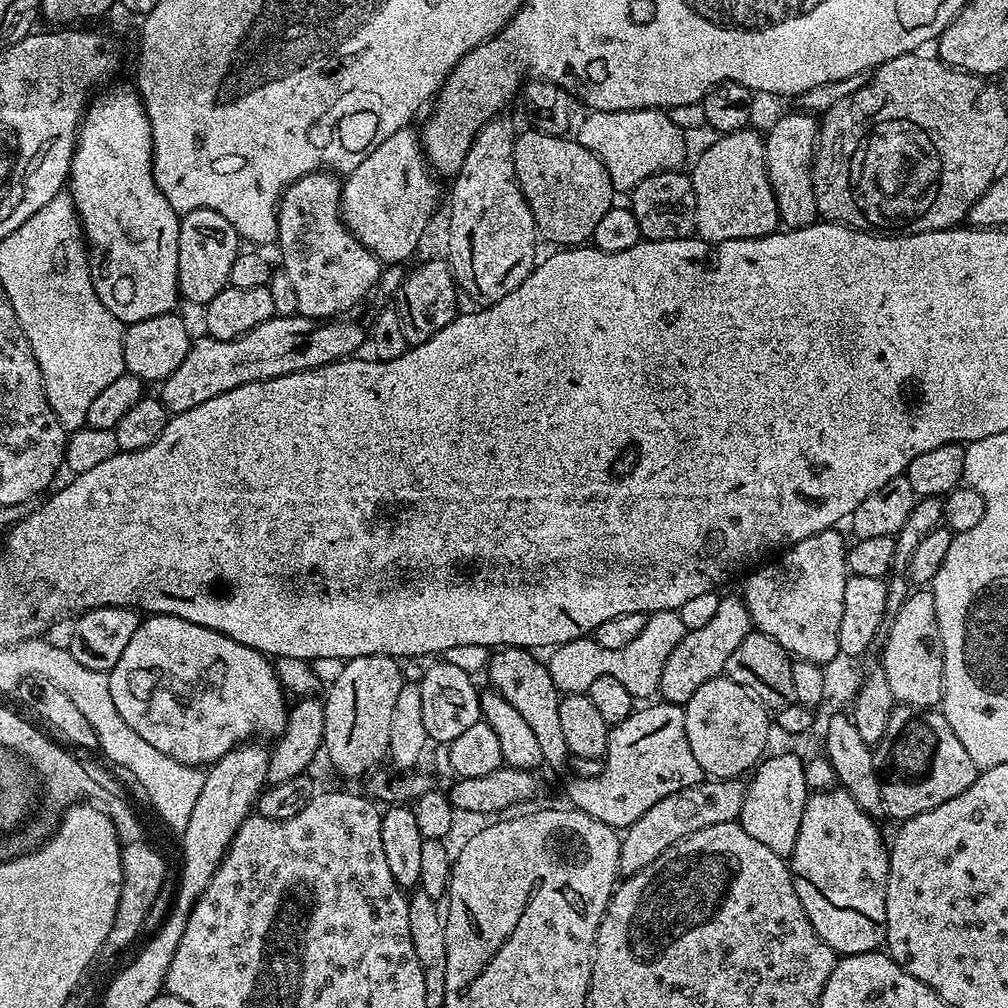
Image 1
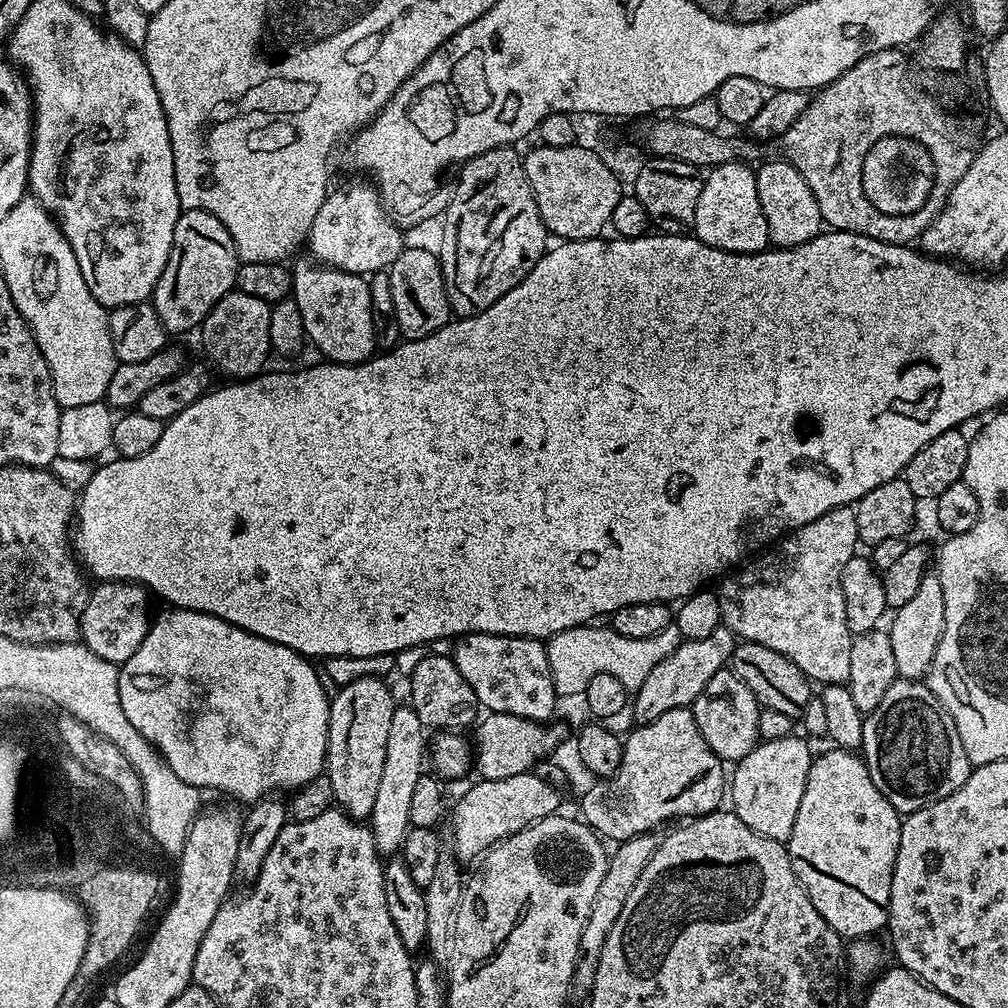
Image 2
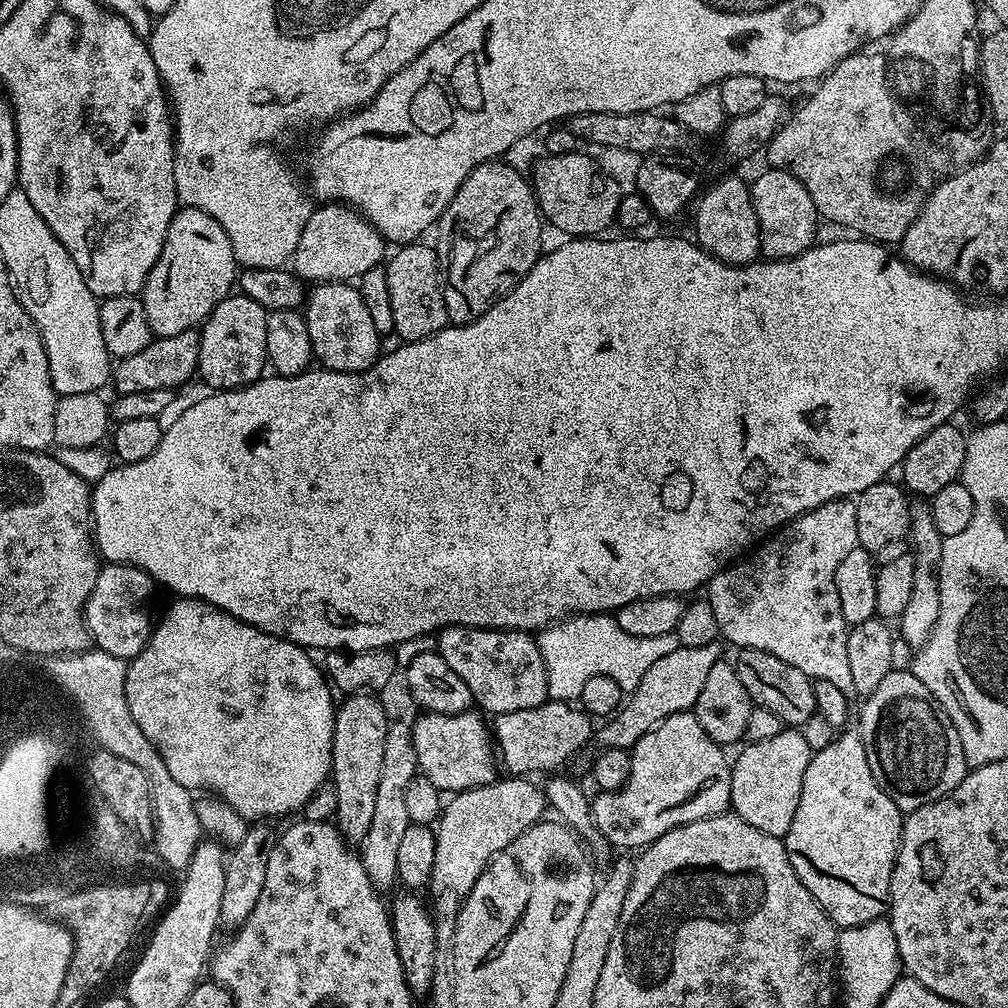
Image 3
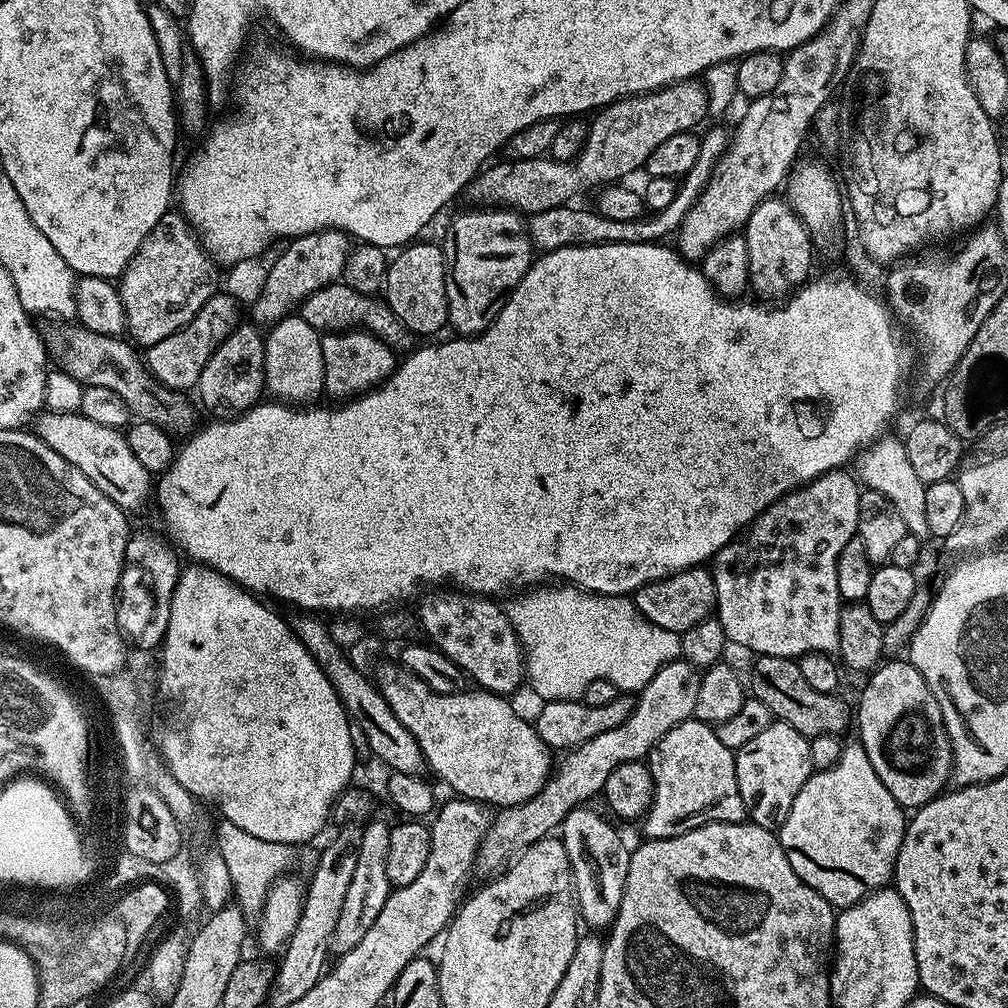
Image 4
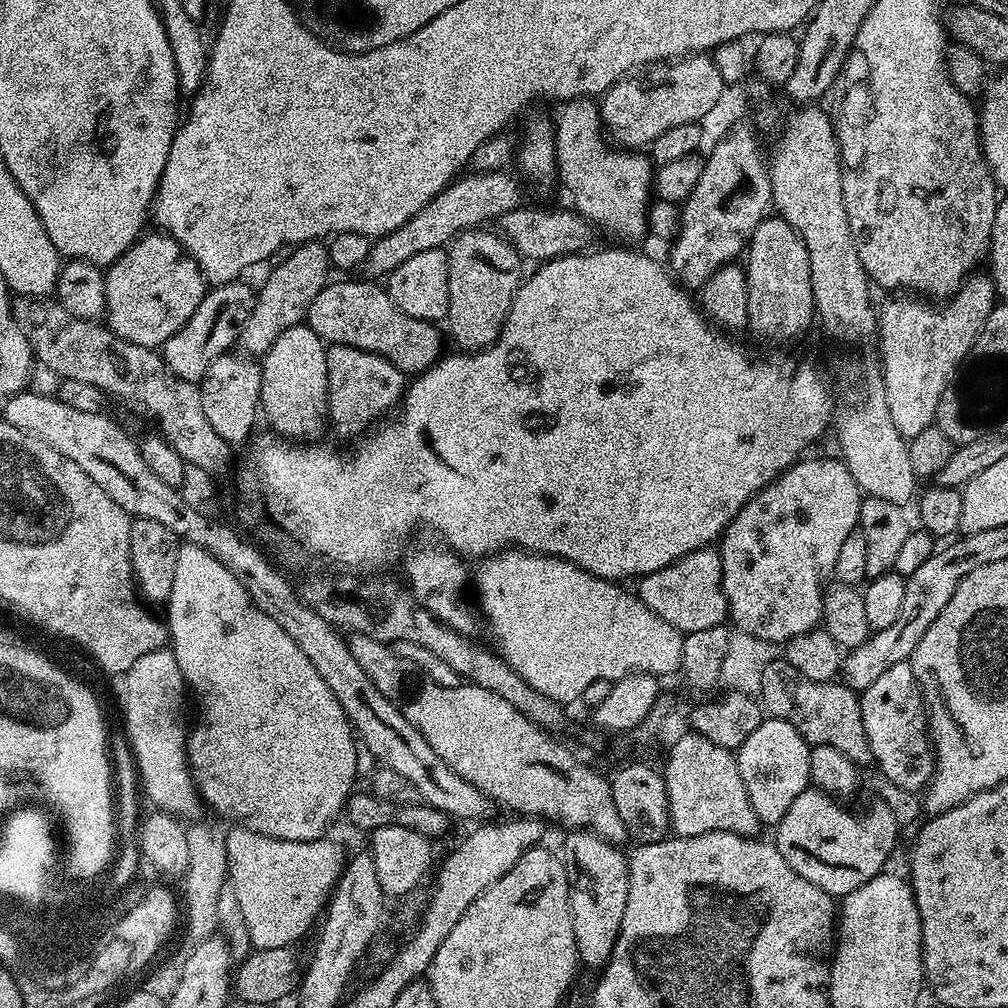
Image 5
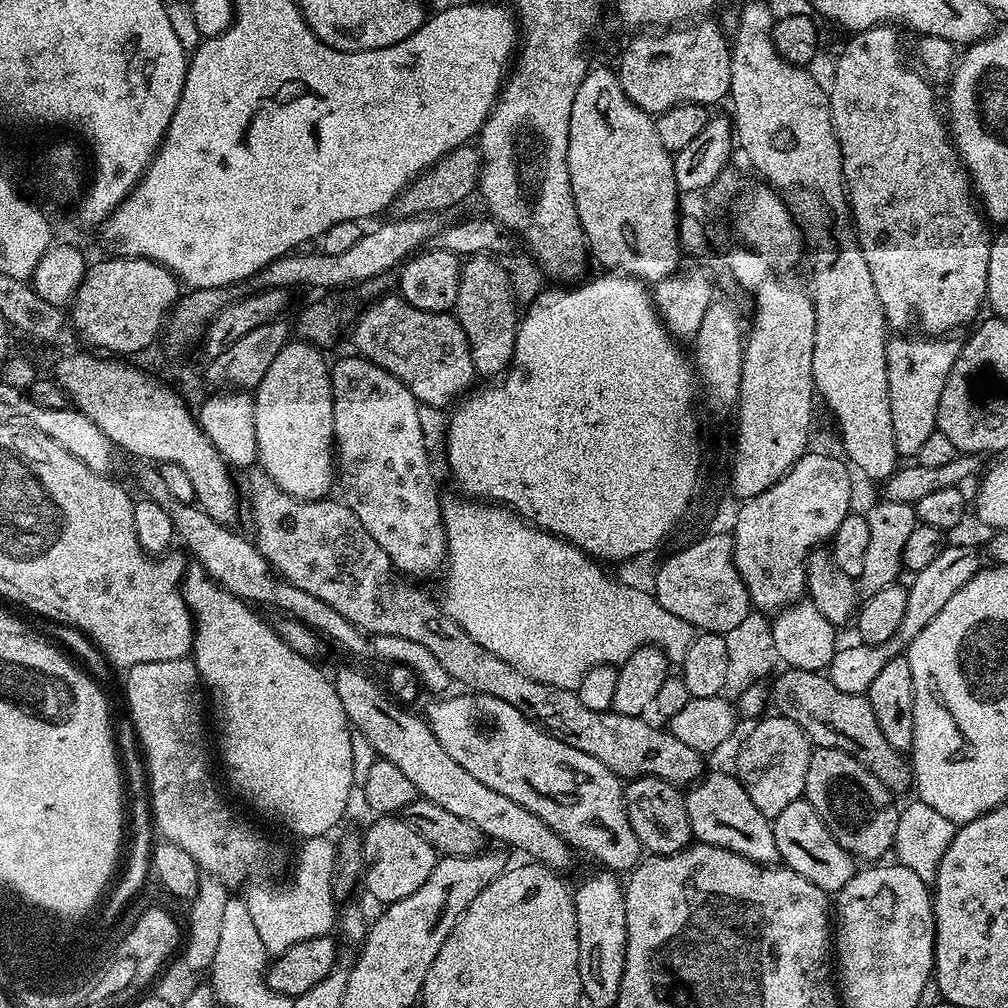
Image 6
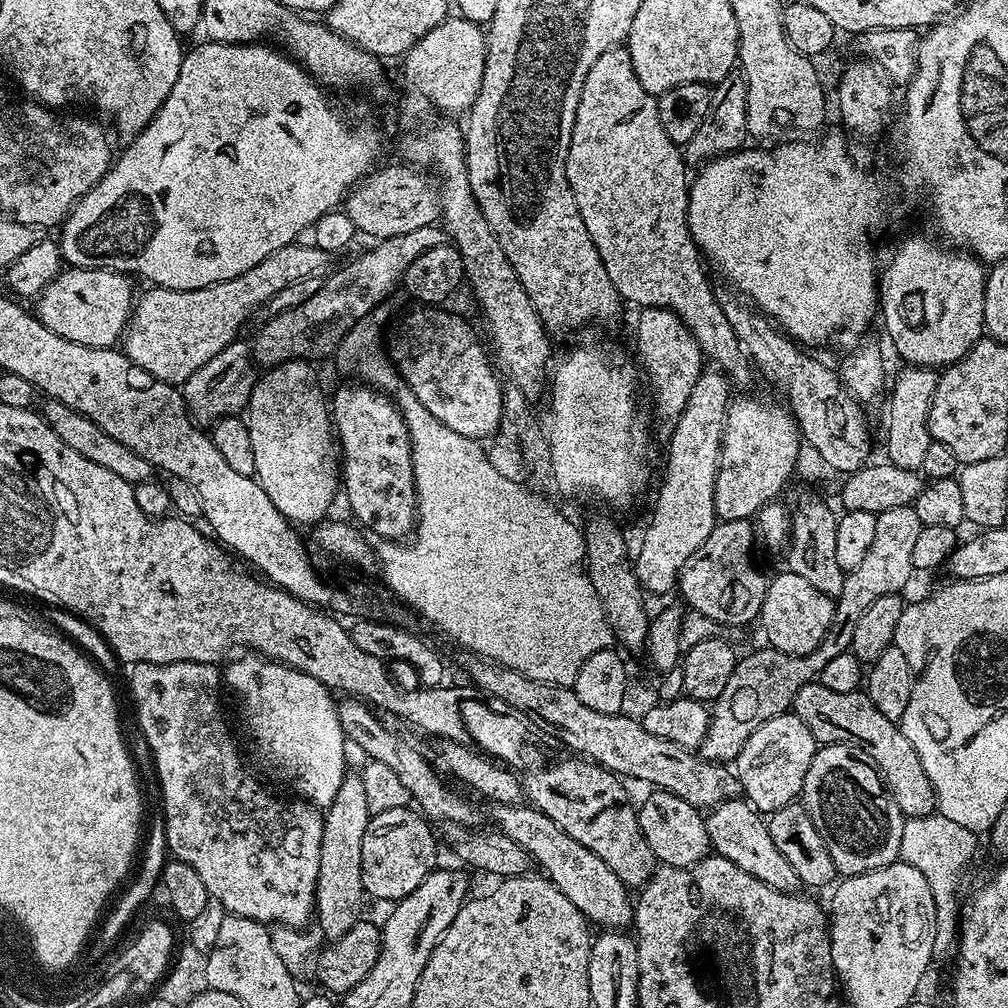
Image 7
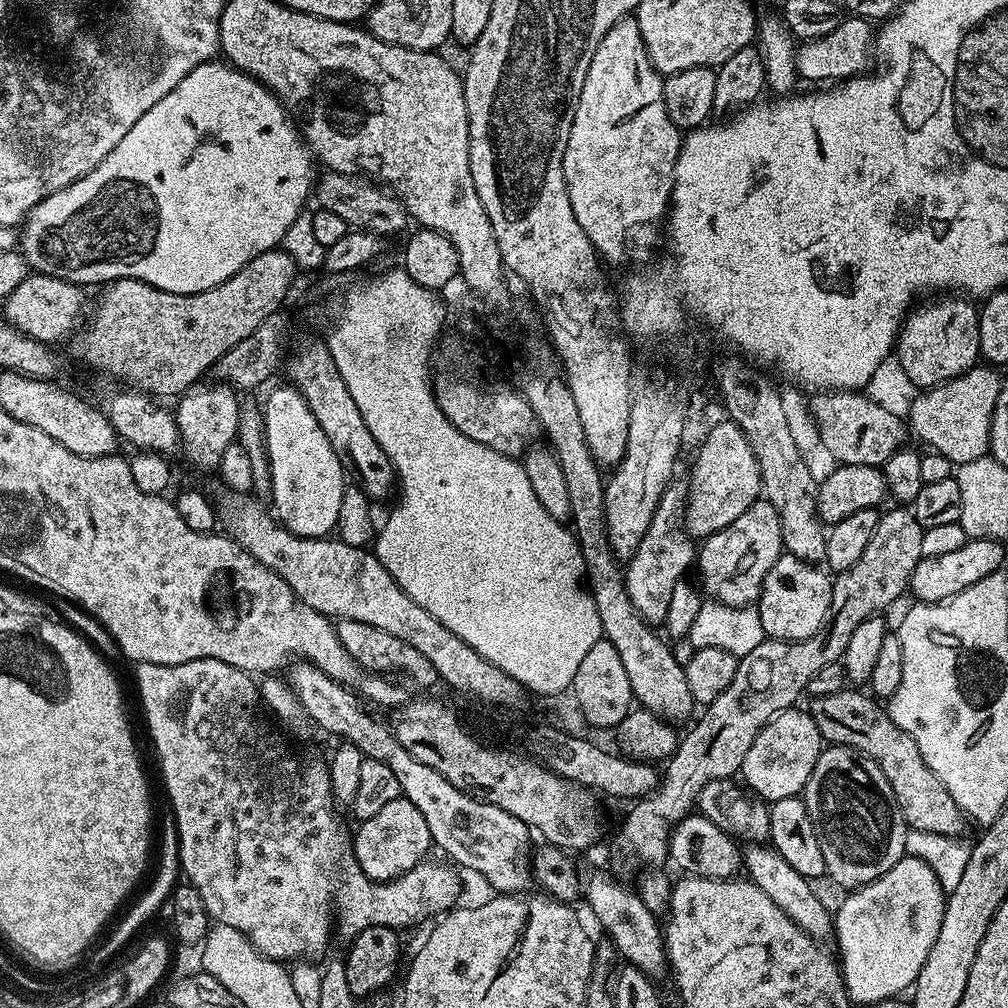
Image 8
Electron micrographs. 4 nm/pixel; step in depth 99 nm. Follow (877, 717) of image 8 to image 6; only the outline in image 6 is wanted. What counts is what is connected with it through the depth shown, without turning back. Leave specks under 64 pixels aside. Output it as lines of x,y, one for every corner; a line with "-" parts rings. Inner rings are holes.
785,667
784,673
777,678
770,688
770,700
776,703
775,711
788,720
794,721
801,730
803,730
809,741
816,748
833,748
842,750
846,754
856,757
882,786
886,786
889,792
899,794
913,787
911,763
895,748
886,742
886,734
882,734
882,728
878,726
878,718
874,718
874,710
870,706
867,695
859,696
858,694
842,694
834,682
828,680
824,672
811,672
810,670
798,670
797,668

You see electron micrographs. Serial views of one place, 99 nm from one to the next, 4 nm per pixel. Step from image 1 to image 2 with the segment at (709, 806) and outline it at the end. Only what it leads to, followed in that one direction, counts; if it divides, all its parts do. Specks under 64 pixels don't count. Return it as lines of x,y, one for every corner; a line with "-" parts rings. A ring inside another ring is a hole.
655,831
642,832
629,840
619,841
611,849
608,857
608,869
602,878
602,886
598,886
598,898
594,898
590,918
586,924
586,930
582,932
580,939
580,958
576,962
576,974
574,977
577,985
591,985
594,974
598,970
598,958
602,954
602,946
606,942
606,934
618,920
618,914
622,914
622,906
626,906
626,898
630,890
634,890
634,882
642,878
642,870
646,870
646,862
654,854
658,843

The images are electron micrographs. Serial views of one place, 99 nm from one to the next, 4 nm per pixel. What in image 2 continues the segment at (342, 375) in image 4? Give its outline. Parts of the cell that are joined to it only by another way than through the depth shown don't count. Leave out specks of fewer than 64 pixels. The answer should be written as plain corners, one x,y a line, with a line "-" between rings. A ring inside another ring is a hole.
300,260
296,265
291,265
291,295
296,301
298,310
302,310
302,322
304,323
304,334
305,337
313,344
318,351
321,352
321,357
327,358
329,361
335,362
337,364
362,364
365,360
369,359
377,351
376,347
376,323
374,321
374,309
372,307
372,290
369,281
365,279
363,275
354,272
344,272
341,268
336,268
333,266
325,266
320,262
313,262
311,264
308,260

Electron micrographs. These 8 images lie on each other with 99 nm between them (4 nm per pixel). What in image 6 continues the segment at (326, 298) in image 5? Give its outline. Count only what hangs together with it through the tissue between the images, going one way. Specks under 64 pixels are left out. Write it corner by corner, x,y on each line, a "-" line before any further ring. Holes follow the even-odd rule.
398,294
386,295
373,299
369,303
371,305
366,307
359,316
352,332
355,351
365,360
370,360
375,365
382,366
388,373
394,374
394,378
401,380
421,405
428,407
429,404
432,408
446,407
447,409
473,387
472,379
476,376
477,365
470,354
470,346
462,326
456,321
452,312
418,310
410,306

